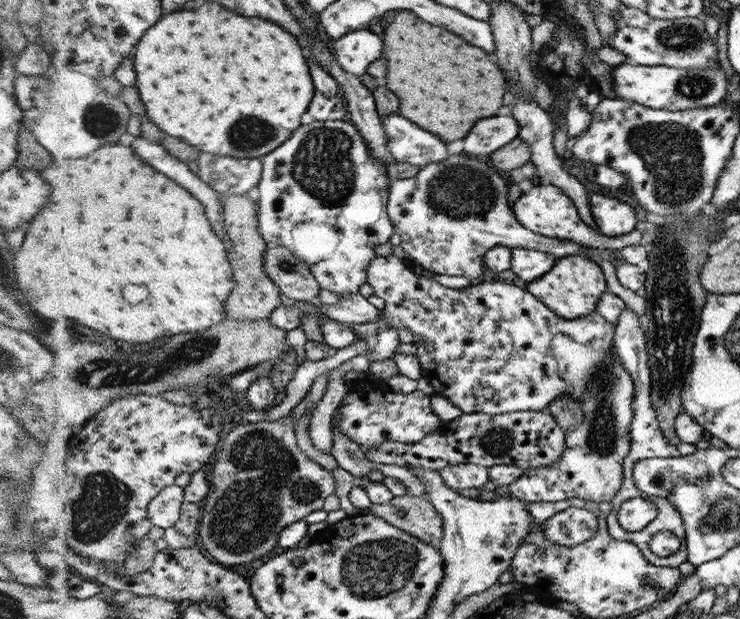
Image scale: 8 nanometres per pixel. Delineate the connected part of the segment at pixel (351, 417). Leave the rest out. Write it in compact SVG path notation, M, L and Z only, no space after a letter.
M370 381L366 386L360 384L356 388L352 387L340 403L342 403L342 406L338 406L340 410L338 410L338 416L336 417L338 417L340 429L344 431L343 436L350 437L352 441L358 443L360 450L363 450L363 452L366 452L374 445L380 445L384 441L398 441L401 443L422 441L424 437L434 432L443 424L443 420L432 410L430 396L420 390L408 392L408 394L392 392L388 388L386 381L382 381L381 386L377 381Z

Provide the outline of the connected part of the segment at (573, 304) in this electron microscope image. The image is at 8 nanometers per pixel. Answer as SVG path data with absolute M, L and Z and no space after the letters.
M572 254L560 258L551 270L552 274L548 272L543 277L529 283L527 290L566 320L580 318L594 312L599 304L600 297L608 290L600 266L594 264L593 260L586 260L584 256Z

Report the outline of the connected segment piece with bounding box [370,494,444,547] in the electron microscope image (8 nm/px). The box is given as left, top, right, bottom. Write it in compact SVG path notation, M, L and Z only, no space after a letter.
M393 496L384 504L371 503L370 513L434 547L444 536L443 518L427 497Z

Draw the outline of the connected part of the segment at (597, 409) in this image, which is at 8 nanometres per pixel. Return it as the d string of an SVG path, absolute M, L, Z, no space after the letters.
M613 352L610 357L604 361L600 376L596 378L596 383L592 385L592 389L588 389L588 393L584 395L584 401L581 403L583 411L582 423L576 427L570 427L566 430L566 447L562 457L556 461L554 465L546 465L542 467L532 467L526 469L525 473L518 480L510 485L510 494L522 502L558 502L568 498L581 498L590 502L606 502L618 494L622 487L622 472L624 458L630 452L630 423L634 418L634 379L628 373L622 360Z

